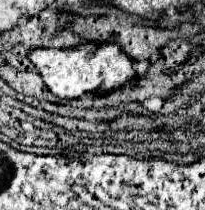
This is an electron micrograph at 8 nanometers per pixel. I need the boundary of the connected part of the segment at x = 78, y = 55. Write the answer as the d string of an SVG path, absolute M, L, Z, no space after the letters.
M88 42L82 46L74 46L74 50L34 48L30 50L28 60L36 66L48 90L58 98L80 98L82 94L98 92L98 88L102 86L106 86L106 92L118 90L136 78L136 72L132 70L132 60L114 42Z

